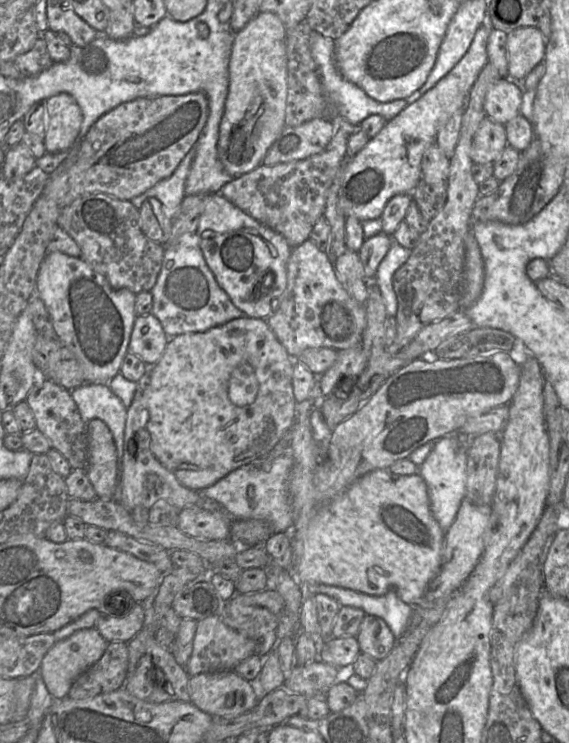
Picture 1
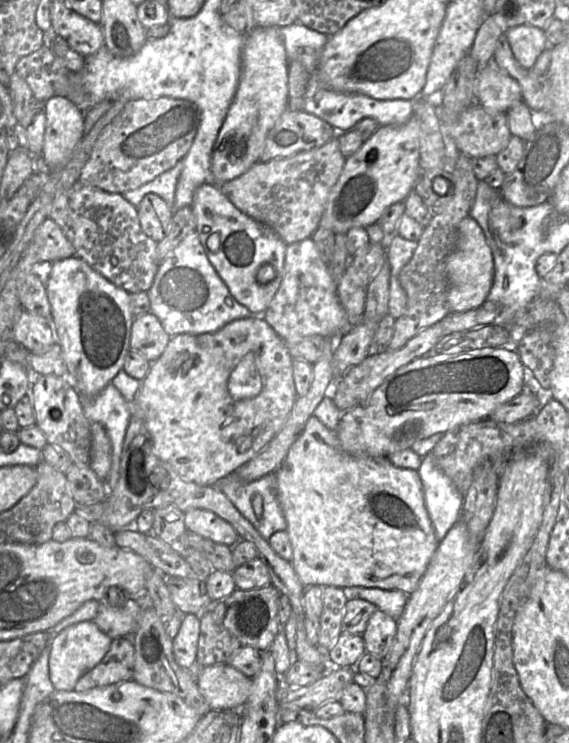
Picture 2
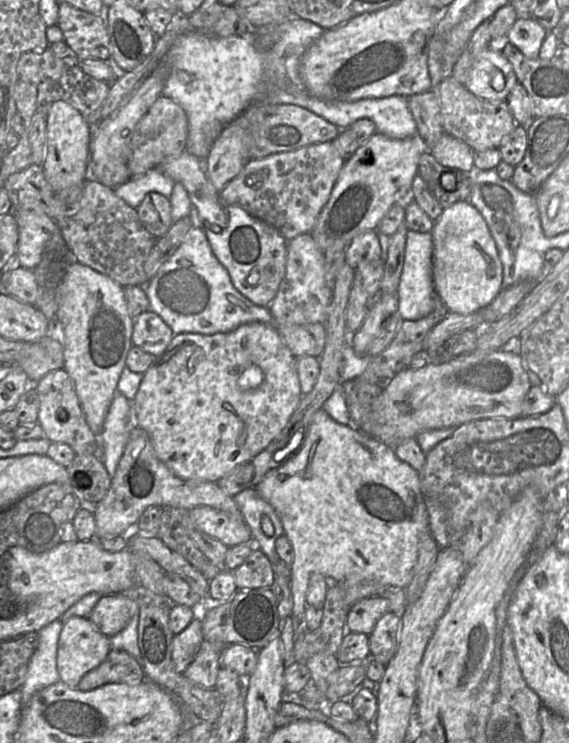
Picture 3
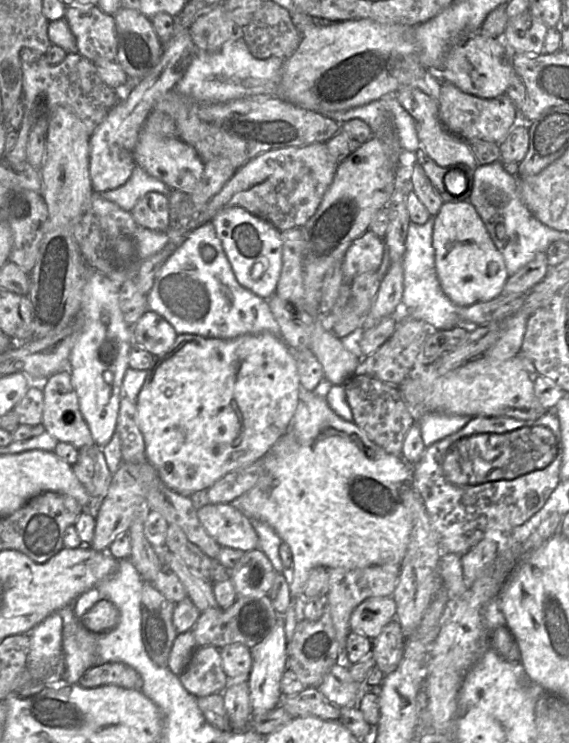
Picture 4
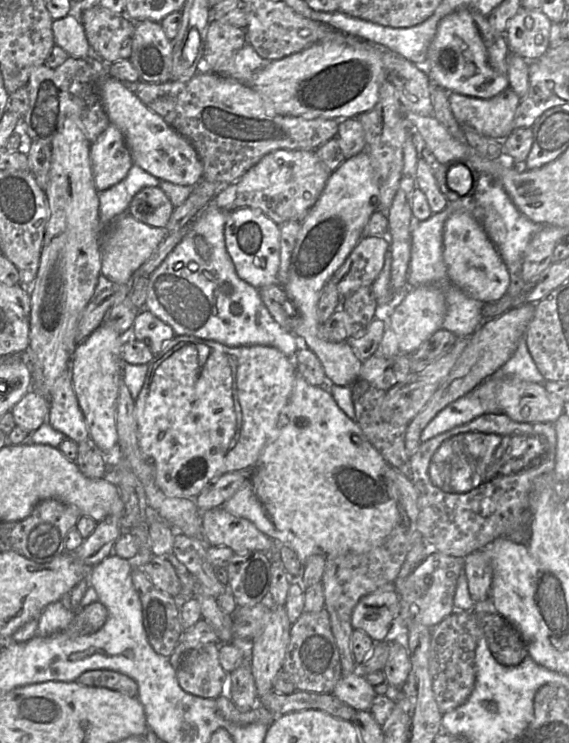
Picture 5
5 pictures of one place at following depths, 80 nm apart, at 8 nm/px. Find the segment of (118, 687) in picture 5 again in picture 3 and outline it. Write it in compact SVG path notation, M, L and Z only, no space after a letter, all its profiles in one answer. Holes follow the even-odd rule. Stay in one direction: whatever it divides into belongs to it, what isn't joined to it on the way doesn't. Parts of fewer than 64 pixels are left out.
M111 649L100 665L83 676L77 688L90 691L109 683L135 686L144 680L143 668L135 658L123 650Z

